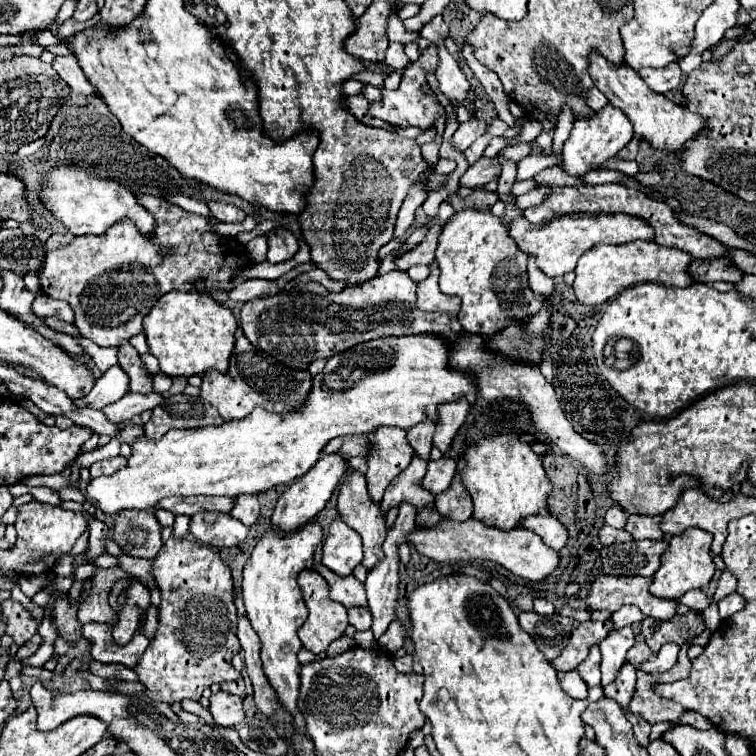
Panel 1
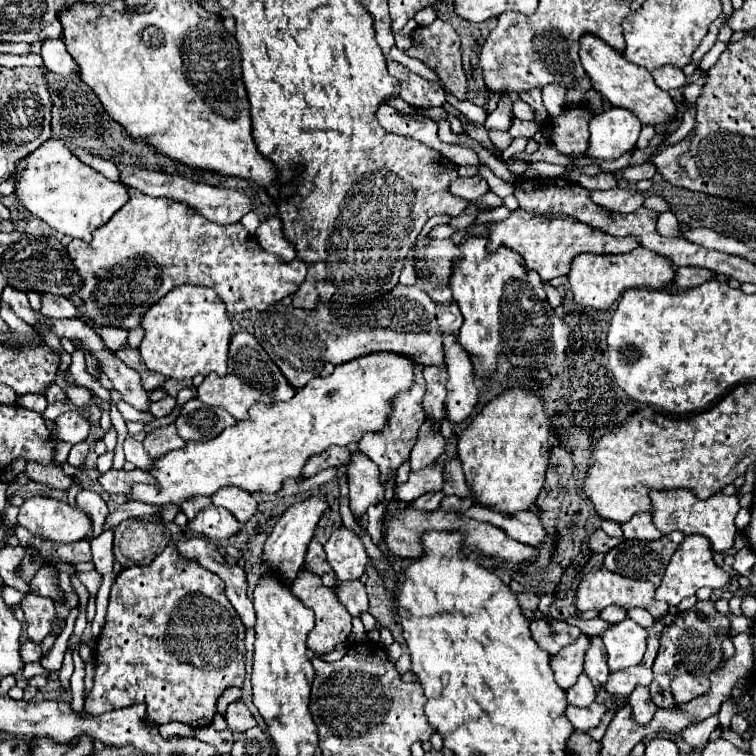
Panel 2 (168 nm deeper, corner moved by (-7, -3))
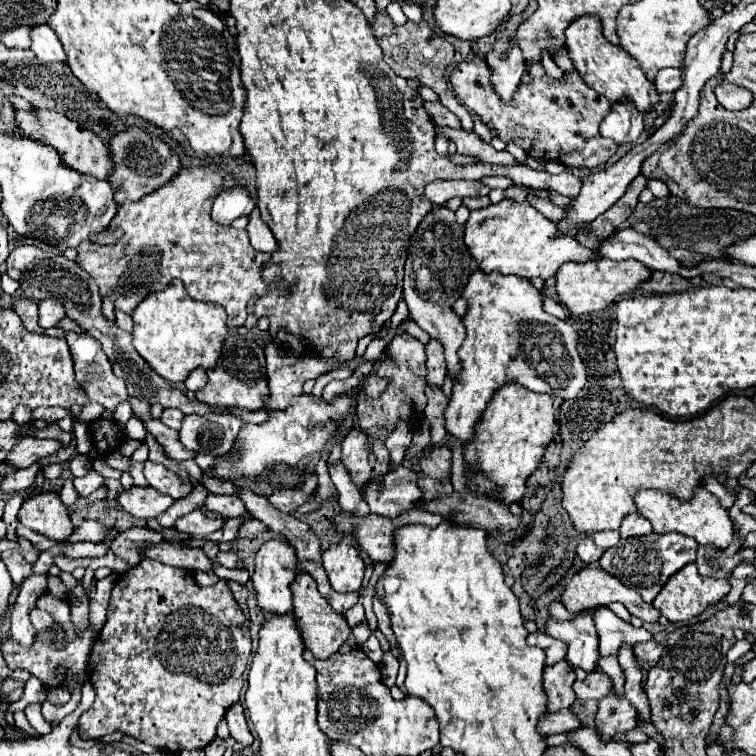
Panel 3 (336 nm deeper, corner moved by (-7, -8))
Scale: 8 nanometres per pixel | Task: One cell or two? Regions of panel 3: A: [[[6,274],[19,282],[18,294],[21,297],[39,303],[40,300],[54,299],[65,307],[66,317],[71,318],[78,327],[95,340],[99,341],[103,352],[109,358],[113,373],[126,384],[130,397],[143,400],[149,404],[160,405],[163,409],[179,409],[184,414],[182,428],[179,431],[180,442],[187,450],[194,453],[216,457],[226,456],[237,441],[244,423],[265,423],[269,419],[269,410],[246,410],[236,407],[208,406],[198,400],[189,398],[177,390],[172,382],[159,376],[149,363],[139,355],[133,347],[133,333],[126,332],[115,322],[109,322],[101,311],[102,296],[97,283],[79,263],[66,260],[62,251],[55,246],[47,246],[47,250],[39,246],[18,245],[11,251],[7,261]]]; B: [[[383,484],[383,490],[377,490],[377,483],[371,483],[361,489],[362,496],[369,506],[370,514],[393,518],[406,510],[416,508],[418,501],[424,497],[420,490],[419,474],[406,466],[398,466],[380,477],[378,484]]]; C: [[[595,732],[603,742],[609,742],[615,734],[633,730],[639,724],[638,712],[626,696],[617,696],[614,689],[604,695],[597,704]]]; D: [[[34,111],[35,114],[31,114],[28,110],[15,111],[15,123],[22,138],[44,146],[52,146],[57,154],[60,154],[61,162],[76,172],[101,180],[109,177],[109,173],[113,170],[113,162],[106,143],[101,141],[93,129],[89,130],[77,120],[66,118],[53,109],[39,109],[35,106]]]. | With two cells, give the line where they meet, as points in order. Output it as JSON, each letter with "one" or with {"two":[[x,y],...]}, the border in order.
{"A":{"two":[[184,415],[192,413],[203,414],[211,411],[230,412],[237,415],[244,422]]},"B":"one","C":"one","D":"one"}

